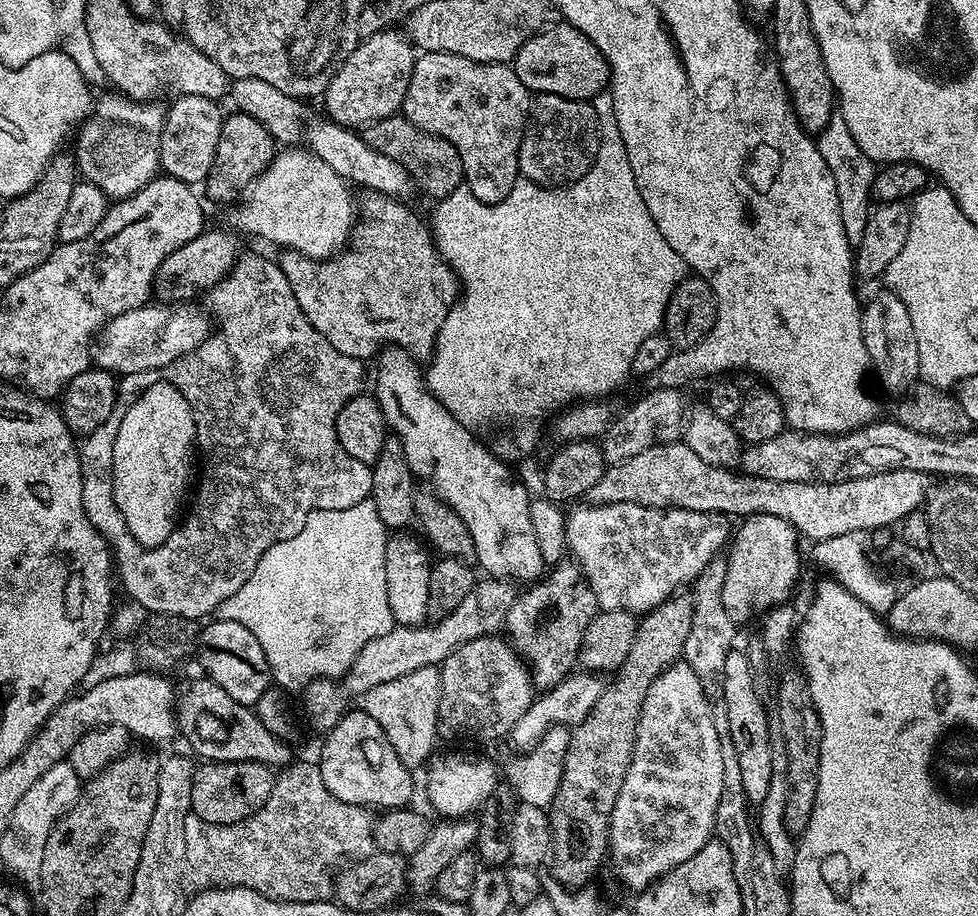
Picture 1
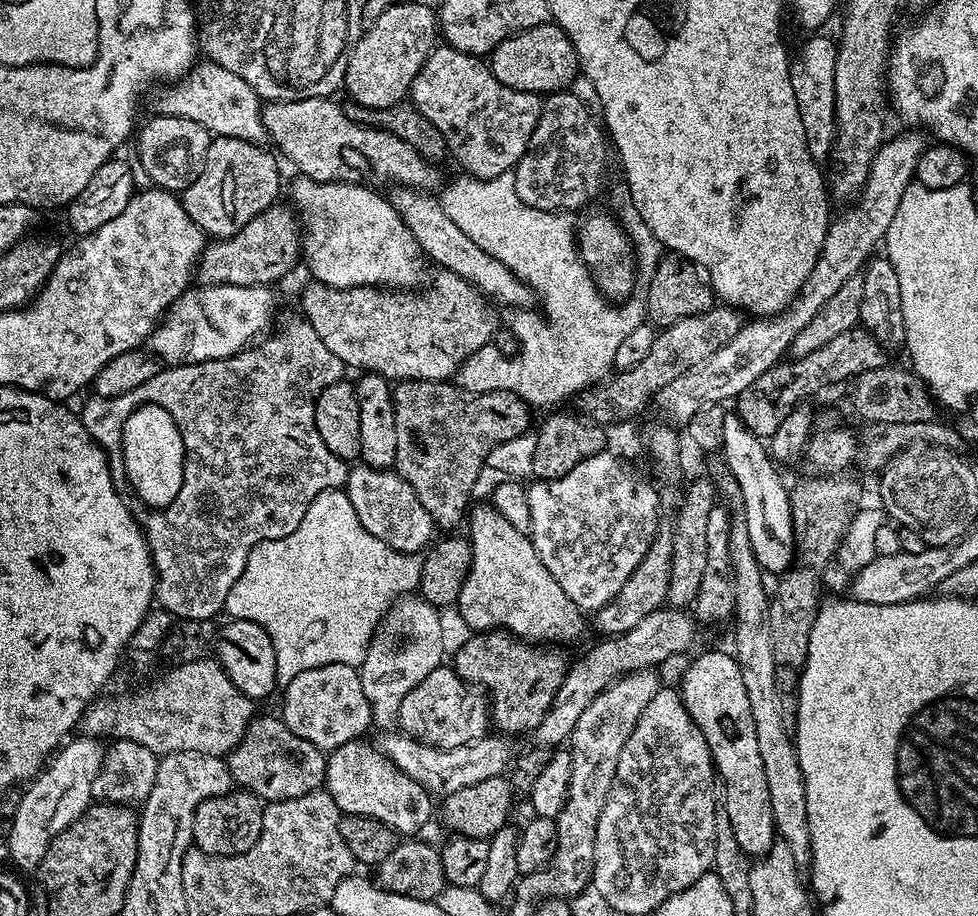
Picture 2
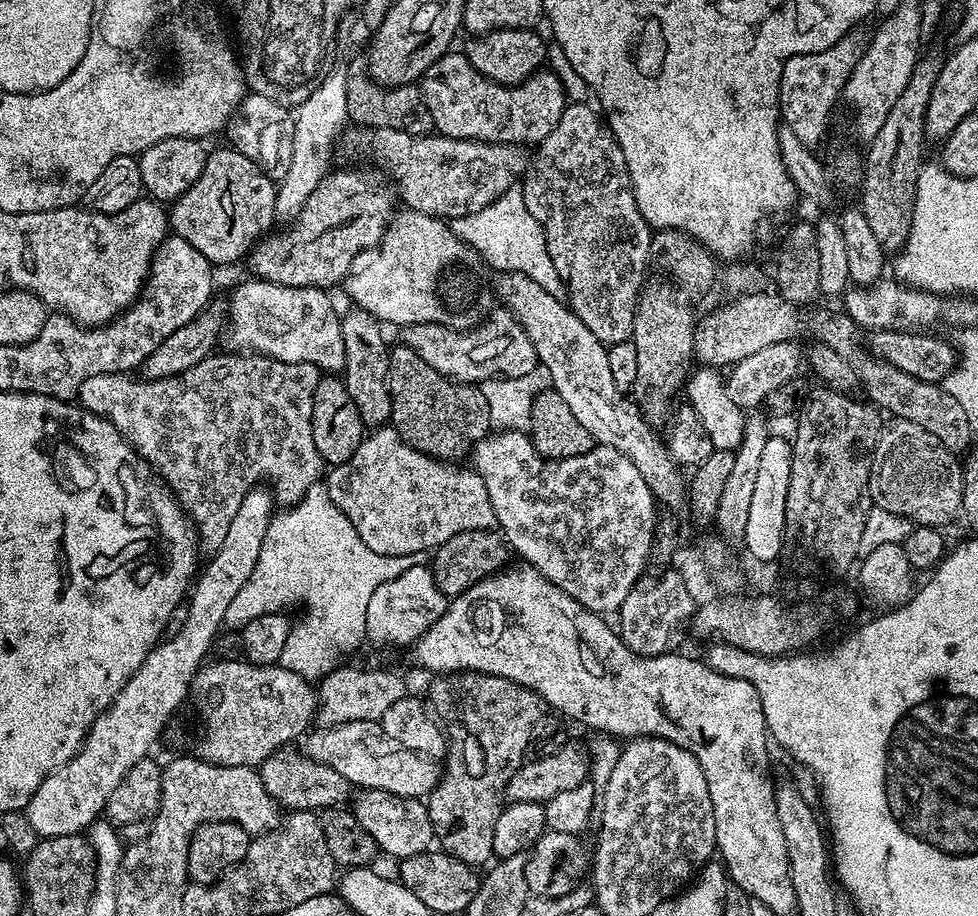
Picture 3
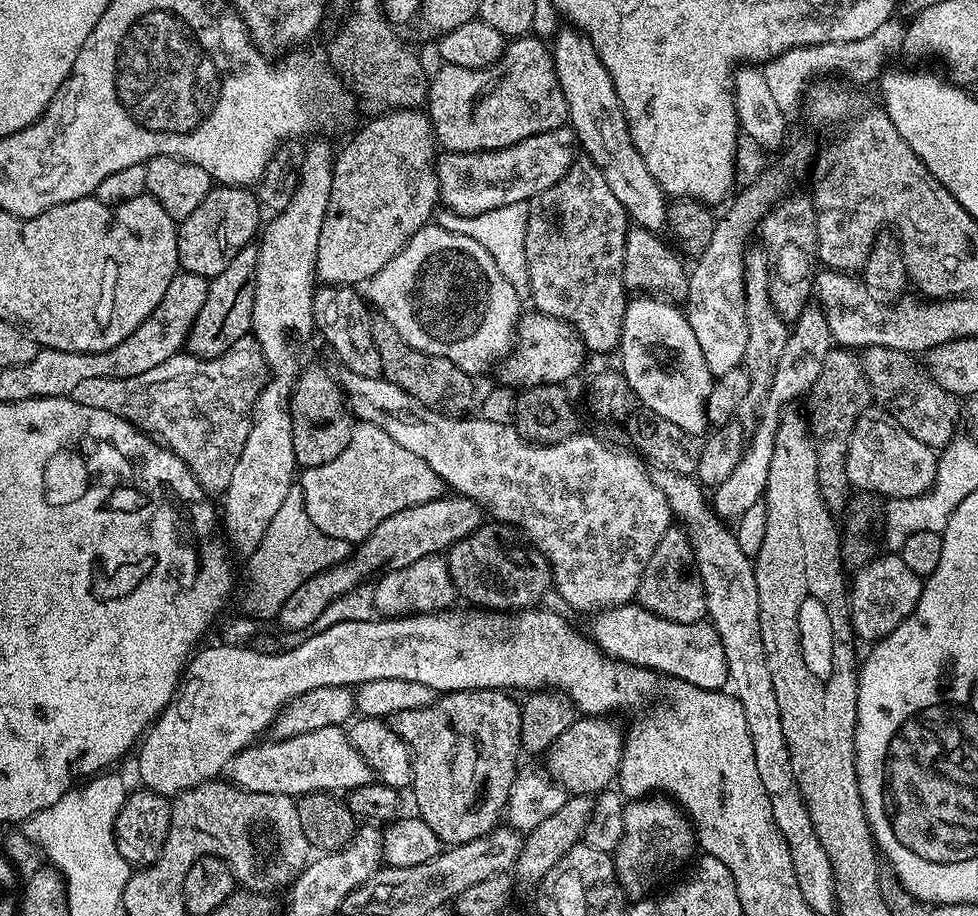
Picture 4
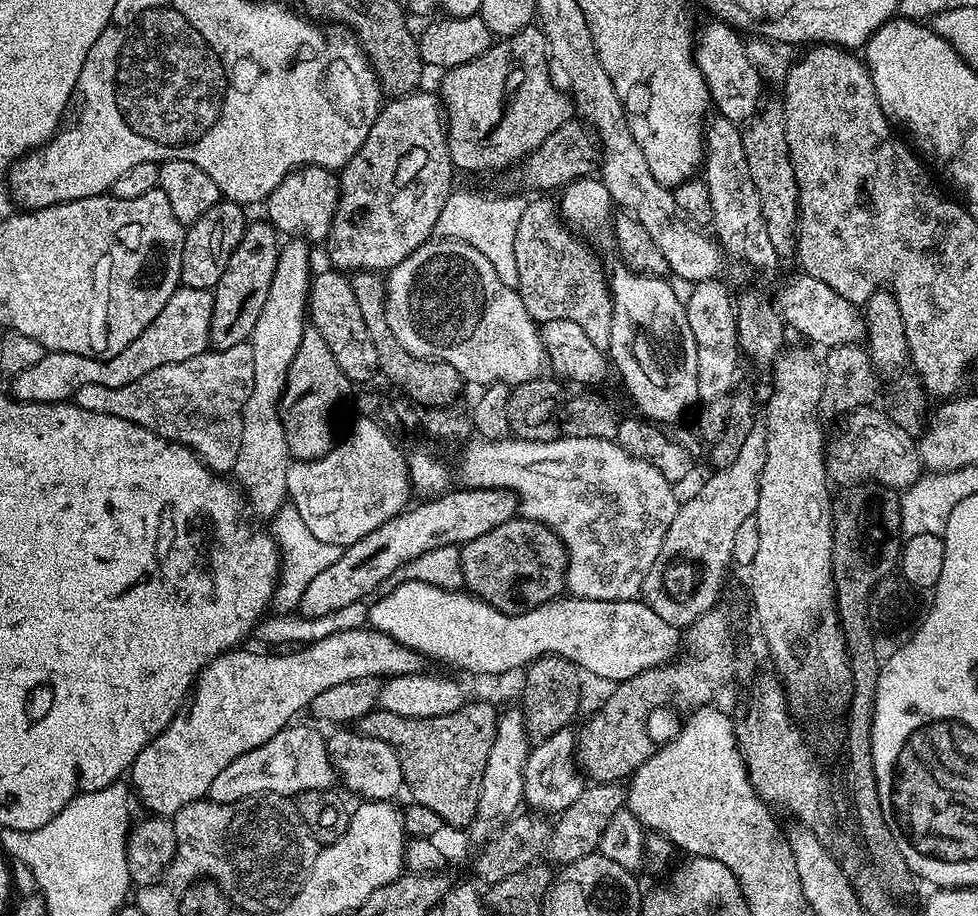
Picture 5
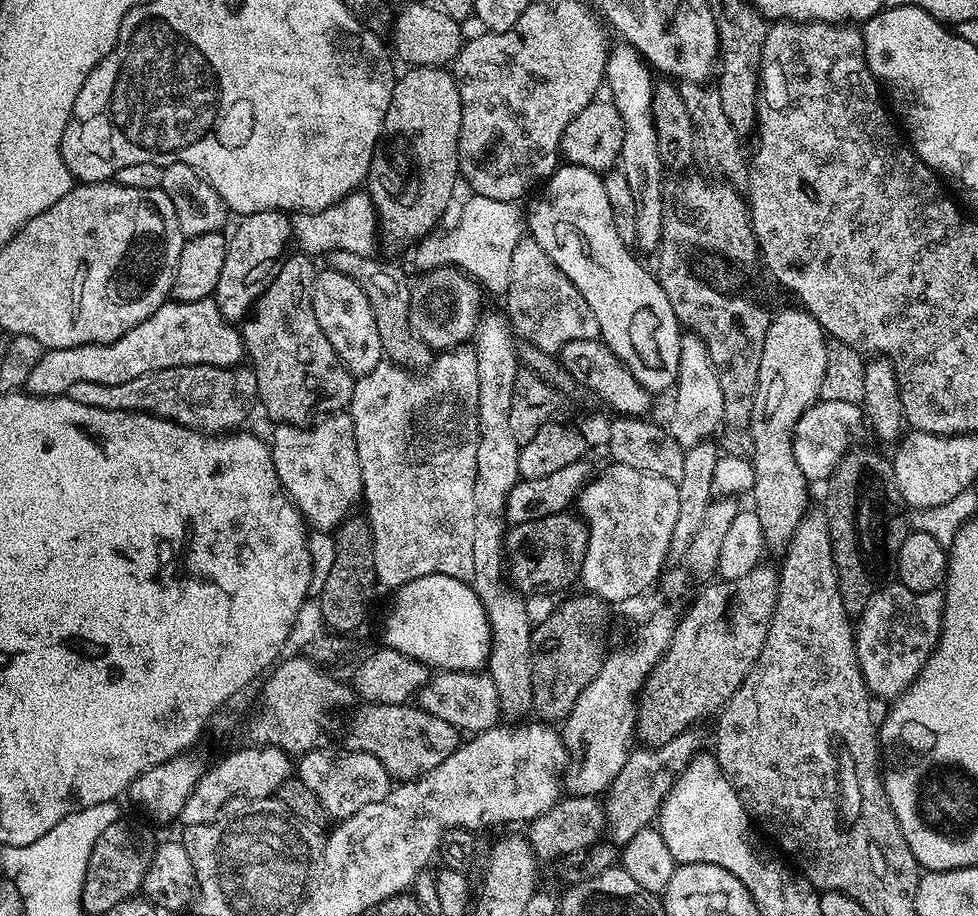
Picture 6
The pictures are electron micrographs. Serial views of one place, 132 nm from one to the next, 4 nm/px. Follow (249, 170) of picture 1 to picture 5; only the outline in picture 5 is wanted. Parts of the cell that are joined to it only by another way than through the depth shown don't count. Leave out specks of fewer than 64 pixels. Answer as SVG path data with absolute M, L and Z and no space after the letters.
M221 199L198 222L187 225L182 250L182 270L180 283L185 288L215 289L218 278L226 270L238 242L242 242L242 234L246 227L245 209L232 200Z

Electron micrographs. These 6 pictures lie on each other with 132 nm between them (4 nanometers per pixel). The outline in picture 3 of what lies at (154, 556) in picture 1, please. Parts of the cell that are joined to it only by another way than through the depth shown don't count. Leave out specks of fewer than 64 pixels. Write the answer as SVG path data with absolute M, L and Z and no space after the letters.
M267 358L261 359L259 362L261 363L260 368L208 368L209 366L199 364L186 370L180 376L171 376L161 380L146 380L122 372L94 374L94 378L86 378L86 382L82 382L78 393L80 407L112 423L123 434L137 457L143 460L149 469L153 468L157 472L153 473L176 497L176 501L180 503L192 527L196 530L199 547L203 551L205 548L205 553L208 554L216 552L218 546L222 546L222 541L226 538L226 530L230 530L230 522L234 519L234 514L238 512L238 506L242 506L242 498L249 488L266 482L277 505L291 506L303 498L306 490L310 490L310 486L321 483L326 472L324 459L320 457L318 448L314 446L314 434L312 433L312 399L314 398L314 389L322 378L321 369L317 368L315 364L287 364L281 360Z

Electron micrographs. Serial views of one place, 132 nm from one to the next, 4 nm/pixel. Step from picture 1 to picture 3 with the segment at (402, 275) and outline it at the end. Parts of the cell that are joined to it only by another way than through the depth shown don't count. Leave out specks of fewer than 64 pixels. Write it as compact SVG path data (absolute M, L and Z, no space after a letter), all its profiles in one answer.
M500 306L475 328L460 332L457 328L447 328L441 324L407 325L406 343L426 366L434 366L438 374L449 380L459 380L461 384L479 385L485 380L497 377L509 380L522 378L538 367L534 342L526 334L524 327L507 308Z

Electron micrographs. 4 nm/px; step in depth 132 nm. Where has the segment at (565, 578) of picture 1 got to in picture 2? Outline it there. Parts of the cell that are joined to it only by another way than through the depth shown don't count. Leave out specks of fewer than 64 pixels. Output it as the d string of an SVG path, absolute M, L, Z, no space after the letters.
M480 630L472 636L456 652L454 667L456 673L470 686L482 686L490 701L490 720L496 724L501 733L528 732L535 733L536 727L542 722L542 718L550 710L554 698L564 681L566 663L555 652L552 646L533 646L503 630Z

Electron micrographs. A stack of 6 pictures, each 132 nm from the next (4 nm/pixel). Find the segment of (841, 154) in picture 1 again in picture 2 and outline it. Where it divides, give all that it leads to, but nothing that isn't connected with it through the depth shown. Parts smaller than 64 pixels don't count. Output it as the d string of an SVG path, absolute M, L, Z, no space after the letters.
M812 34L800 50L800 61L792 64L792 85L794 98L798 98L798 114L802 118L802 130L806 130L806 146L813 160L824 162L832 155L836 142L836 95L834 94L834 66L836 65L837 41L828 36Z

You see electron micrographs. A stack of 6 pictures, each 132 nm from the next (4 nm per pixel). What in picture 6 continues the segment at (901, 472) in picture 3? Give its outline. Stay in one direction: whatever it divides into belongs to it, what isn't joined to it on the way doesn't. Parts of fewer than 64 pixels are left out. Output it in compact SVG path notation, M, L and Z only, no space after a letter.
M817 400L801 413L798 422L792 427L792 453L794 462L798 462L798 470L802 470L809 482L827 481L845 452L853 447L852 439L865 424L860 404Z

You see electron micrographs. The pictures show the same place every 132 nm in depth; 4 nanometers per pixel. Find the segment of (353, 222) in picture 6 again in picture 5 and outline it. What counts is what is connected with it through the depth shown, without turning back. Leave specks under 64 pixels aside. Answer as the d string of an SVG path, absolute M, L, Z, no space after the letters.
M299 168L287 176L271 192L266 201L266 219L276 231L288 238L299 238L305 242L327 241L332 229L332 219L340 202L340 177L326 168Z

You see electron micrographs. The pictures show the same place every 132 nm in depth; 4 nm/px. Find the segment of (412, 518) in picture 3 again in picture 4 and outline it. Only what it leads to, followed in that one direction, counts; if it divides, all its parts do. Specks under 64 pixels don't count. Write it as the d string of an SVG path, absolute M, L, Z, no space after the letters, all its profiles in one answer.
M370 422L353 423L346 450L334 462L303 469L298 487L310 522L322 534L346 540L352 546L366 539L390 514L436 500L446 492L444 479L430 470L418 454L410 454L406 446L398 446L386 430L378 430Z

